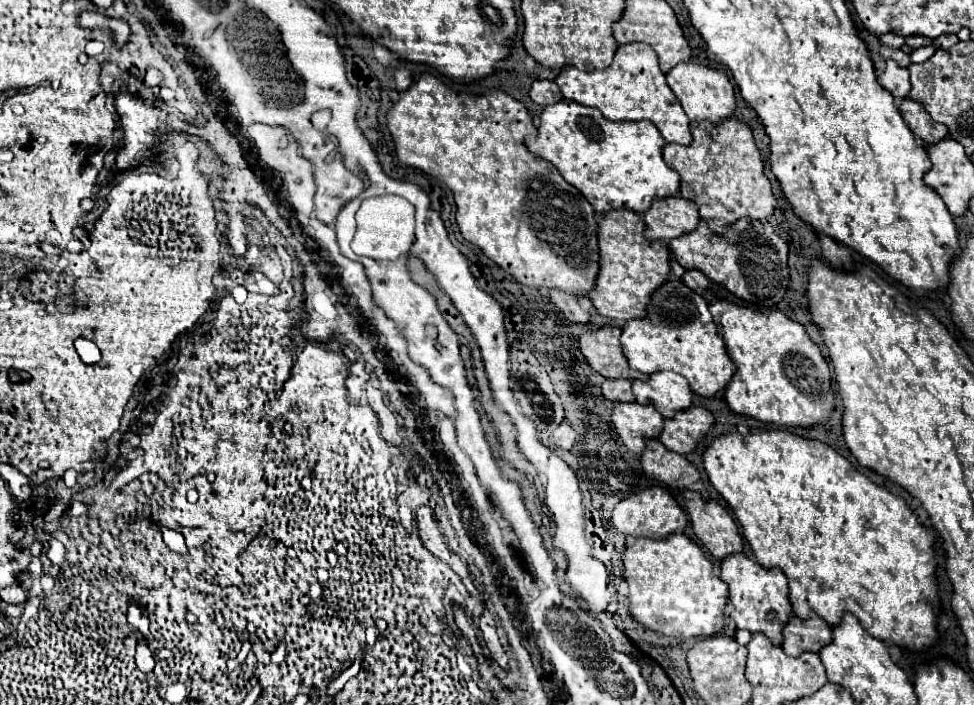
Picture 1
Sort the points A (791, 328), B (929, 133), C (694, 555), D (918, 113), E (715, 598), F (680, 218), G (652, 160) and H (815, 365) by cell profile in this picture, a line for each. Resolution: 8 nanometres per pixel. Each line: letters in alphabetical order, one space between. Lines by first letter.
A H
B D
C E
F
G

